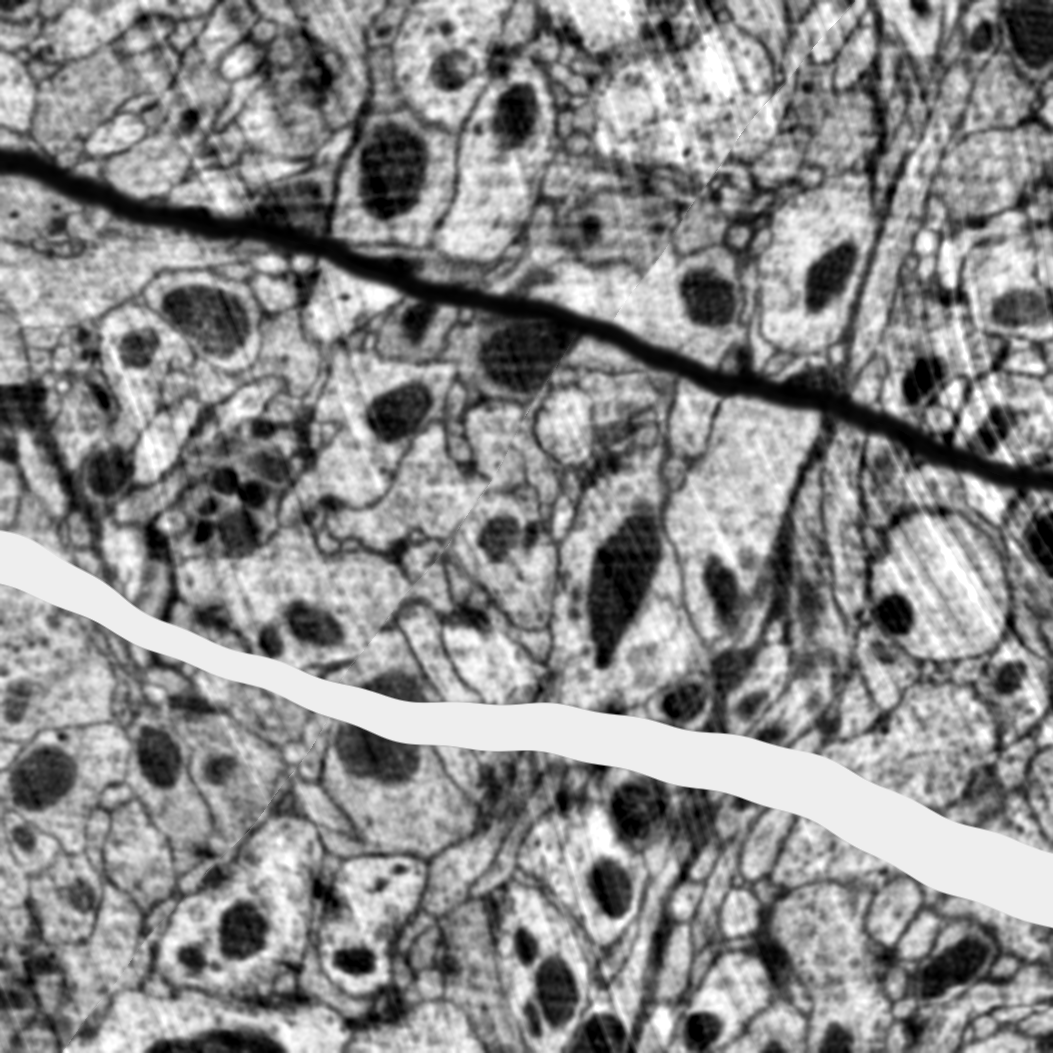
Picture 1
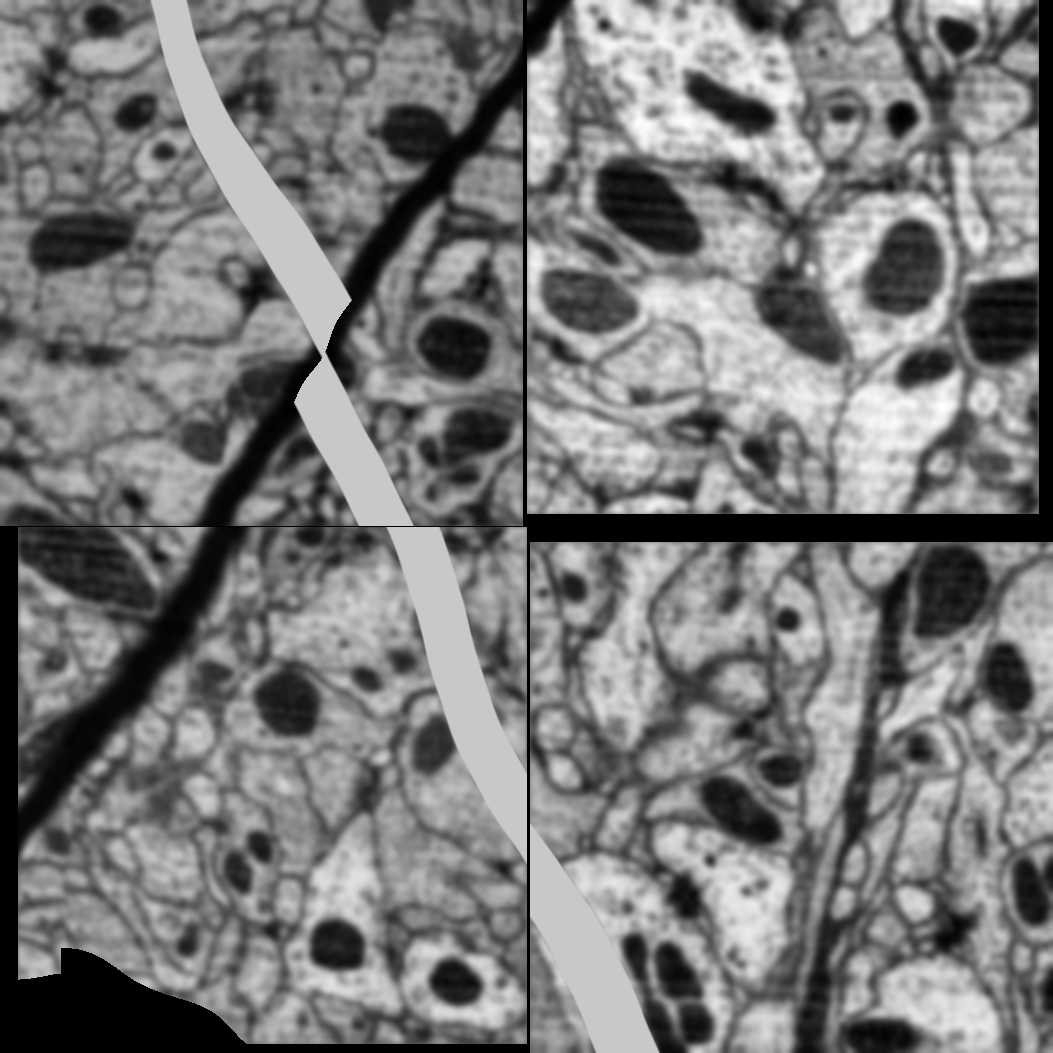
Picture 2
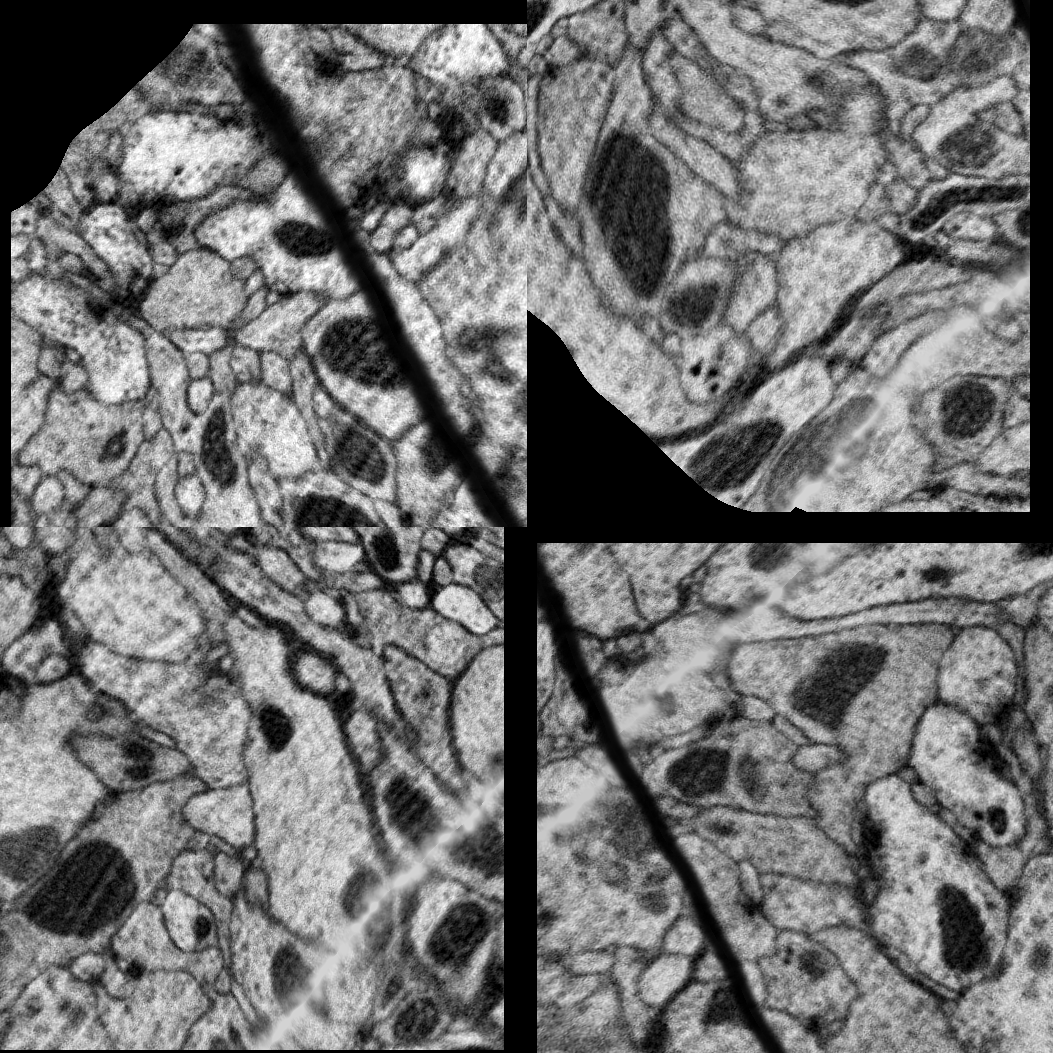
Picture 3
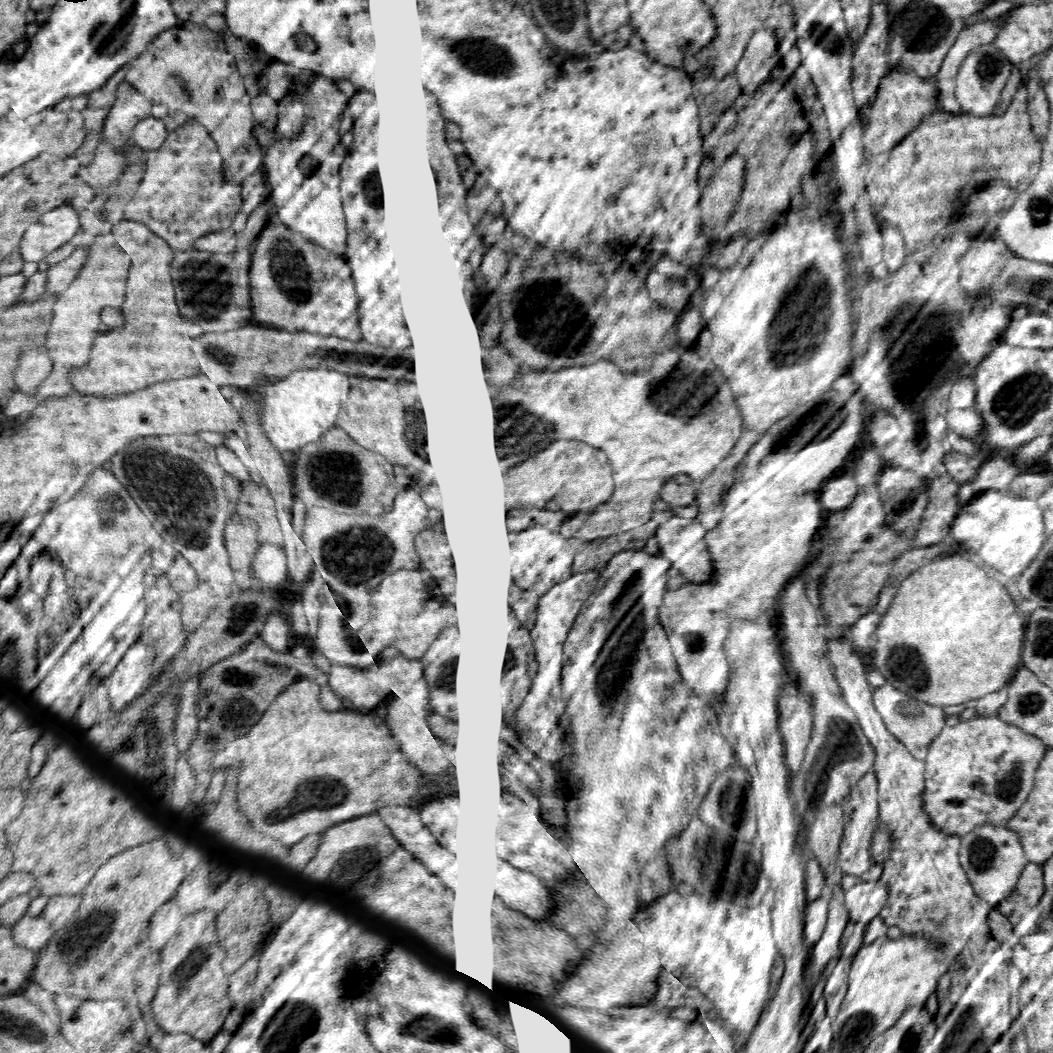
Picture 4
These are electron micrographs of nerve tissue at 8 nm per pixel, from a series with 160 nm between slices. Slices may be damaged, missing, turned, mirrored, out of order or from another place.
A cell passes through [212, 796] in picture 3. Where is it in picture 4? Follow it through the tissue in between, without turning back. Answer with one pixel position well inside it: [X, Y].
[683, 540]

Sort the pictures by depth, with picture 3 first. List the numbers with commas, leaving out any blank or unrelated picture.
3, 1, 4, 2

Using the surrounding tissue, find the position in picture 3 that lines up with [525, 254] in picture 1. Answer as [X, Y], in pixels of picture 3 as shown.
[475, 336]

